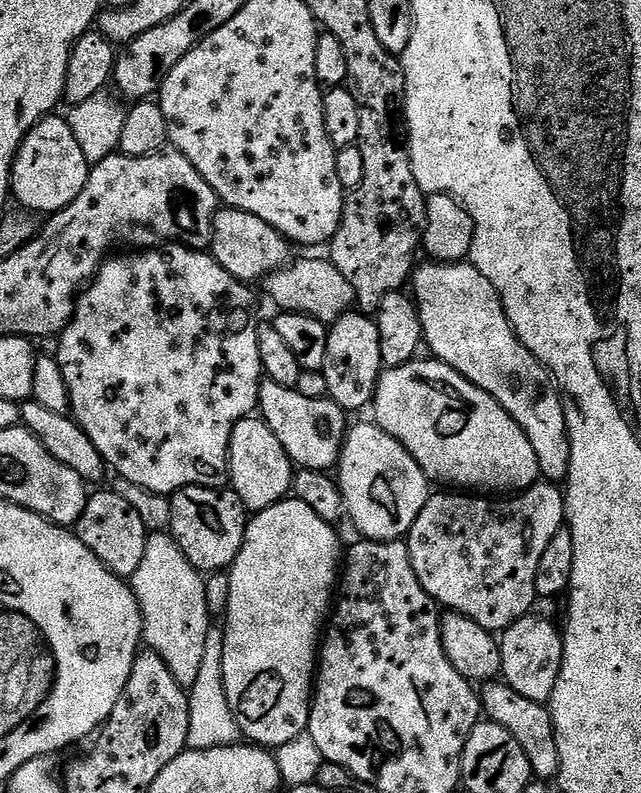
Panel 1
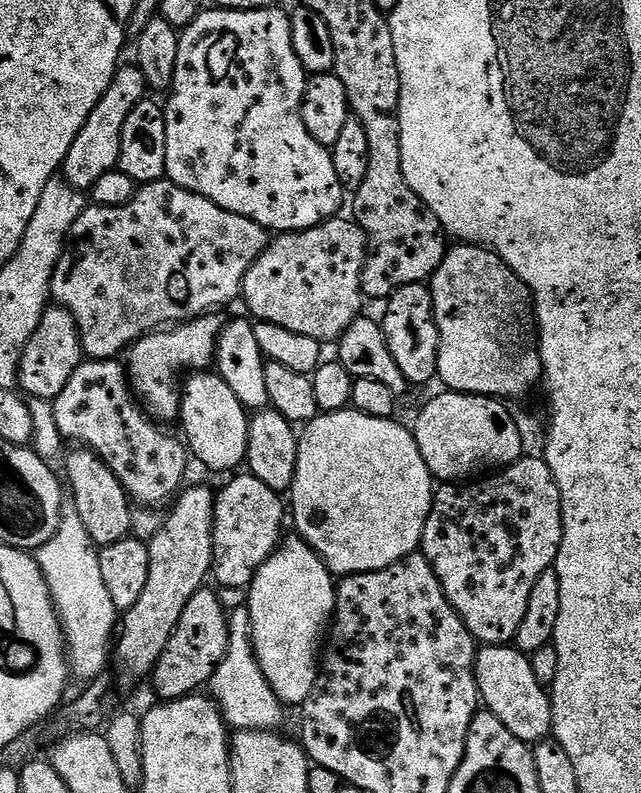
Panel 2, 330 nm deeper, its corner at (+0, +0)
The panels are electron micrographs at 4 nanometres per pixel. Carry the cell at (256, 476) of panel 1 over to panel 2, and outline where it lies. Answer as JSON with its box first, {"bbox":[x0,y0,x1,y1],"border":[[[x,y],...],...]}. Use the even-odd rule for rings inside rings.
{"bbox":[179,370,250,473],"border":[[[200,370],[183,381],[180,398],[179,423],[184,423],[183,439],[196,456],[208,468],[216,472],[231,473],[248,459],[248,443],[250,442],[249,409],[238,402],[234,390],[226,386],[226,382],[215,371]]]}

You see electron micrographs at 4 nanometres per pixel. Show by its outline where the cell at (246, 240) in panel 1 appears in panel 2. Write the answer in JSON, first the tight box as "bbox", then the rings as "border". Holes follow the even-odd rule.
{"bbox":[242,218,368,342],"border":[[[333,218],[301,232],[285,232],[269,243],[265,252],[250,266],[244,279],[242,304],[245,304],[257,321],[294,330],[321,342],[339,341],[344,331],[361,315],[360,275],[368,259],[368,235],[355,219]]]}

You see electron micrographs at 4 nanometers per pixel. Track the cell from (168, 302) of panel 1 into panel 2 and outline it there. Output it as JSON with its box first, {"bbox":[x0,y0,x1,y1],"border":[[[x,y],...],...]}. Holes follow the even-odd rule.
{"bbox":[126,314,225,422],"border":[[[220,314],[196,316],[193,320],[185,320],[183,324],[154,331],[149,336],[144,336],[140,340],[137,340],[132,345],[126,356],[128,378],[132,391],[136,393],[140,403],[144,406],[145,412],[153,420],[157,422],[169,422],[168,420],[175,421],[179,417],[180,398],[182,395],[182,375],[180,376],[180,371],[183,368],[192,368],[188,370],[208,370],[213,367],[220,332],[224,329],[225,323],[225,317],[220,317]]]}

